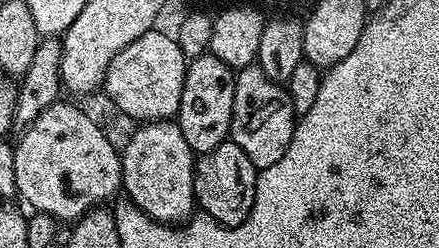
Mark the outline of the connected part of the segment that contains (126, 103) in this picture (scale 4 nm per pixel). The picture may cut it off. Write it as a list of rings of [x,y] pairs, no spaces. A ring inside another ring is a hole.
[[[151,30],[115,53],[105,74],[103,91],[123,114],[136,121],[169,121],[181,104],[186,66],[185,54],[177,40]]]

